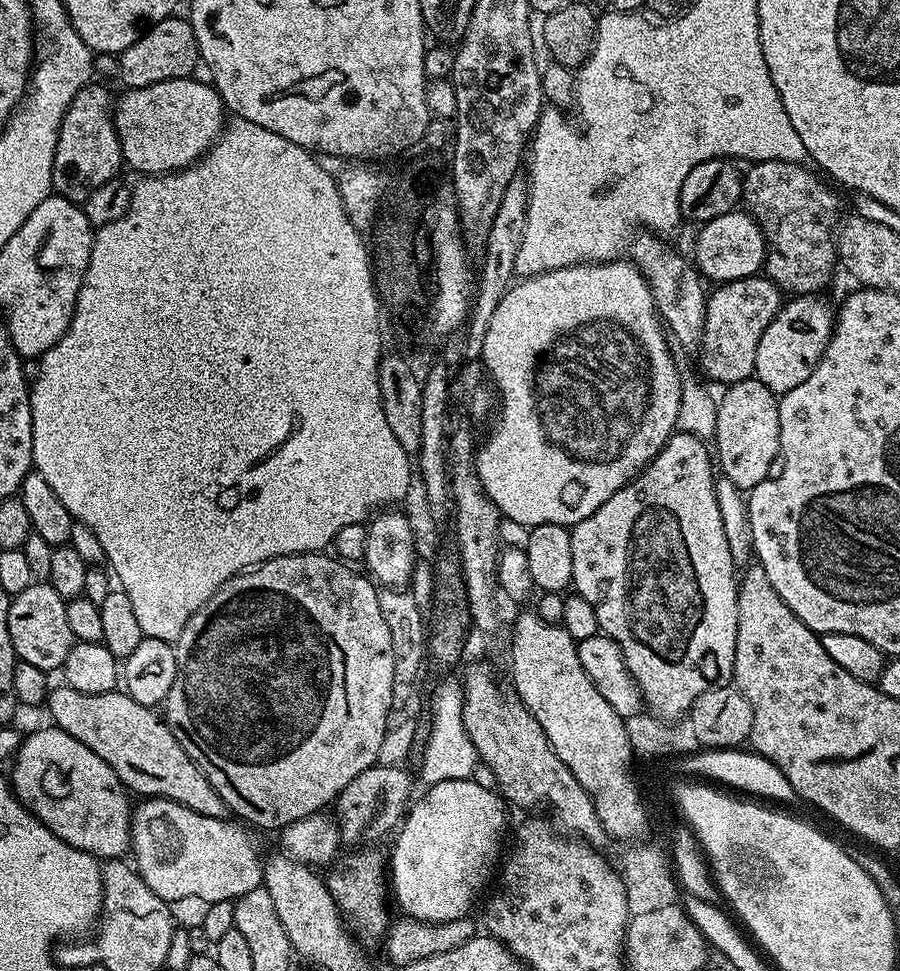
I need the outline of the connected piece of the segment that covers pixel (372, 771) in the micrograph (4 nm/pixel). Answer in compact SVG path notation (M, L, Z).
M372 765L339 793L334 802L334 810L340 825L341 841L345 845L362 846L376 842L372 840L382 837L388 831L391 833L403 821L413 796L412 780L402 769L399 765Z

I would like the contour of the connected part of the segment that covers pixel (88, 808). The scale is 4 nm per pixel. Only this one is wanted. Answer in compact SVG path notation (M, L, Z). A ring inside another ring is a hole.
M47 726L37 732L25 735L21 739L19 748L16 749L12 772L10 771L10 783L12 791L16 793L16 799L23 804L24 809L34 814L45 824L62 842L74 846L83 852L89 852L91 856L107 862L123 857L129 851L132 842L132 809L133 801L124 784L114 774L90 746L82 746L78 738L66 734L58 727Z

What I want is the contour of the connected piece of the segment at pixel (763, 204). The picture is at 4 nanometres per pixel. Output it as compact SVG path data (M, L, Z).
M758 160L751 165L749 172L743 173L744 194L742 204L760 223L764 239L768 241L768 258L763 271L784 294L820 294L832 280L832 271L838 268L836 237L834 229L841 219L840 196L835 187L827 188L815 171L807 172L804 164L778 162L777 160Z

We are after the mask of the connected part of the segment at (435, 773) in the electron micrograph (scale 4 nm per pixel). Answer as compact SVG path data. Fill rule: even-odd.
M456 679L440 683L432 696L432 726L422 760L422 778L427 785L442 781L467 780L480 762L477 750L462 722L463 685Z

